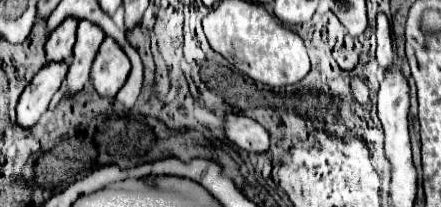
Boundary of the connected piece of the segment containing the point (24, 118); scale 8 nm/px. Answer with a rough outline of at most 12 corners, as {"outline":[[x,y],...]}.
{"outline":[[67,61],[47,63],[25,87],[17,123],[31,127],[67,77]]}

